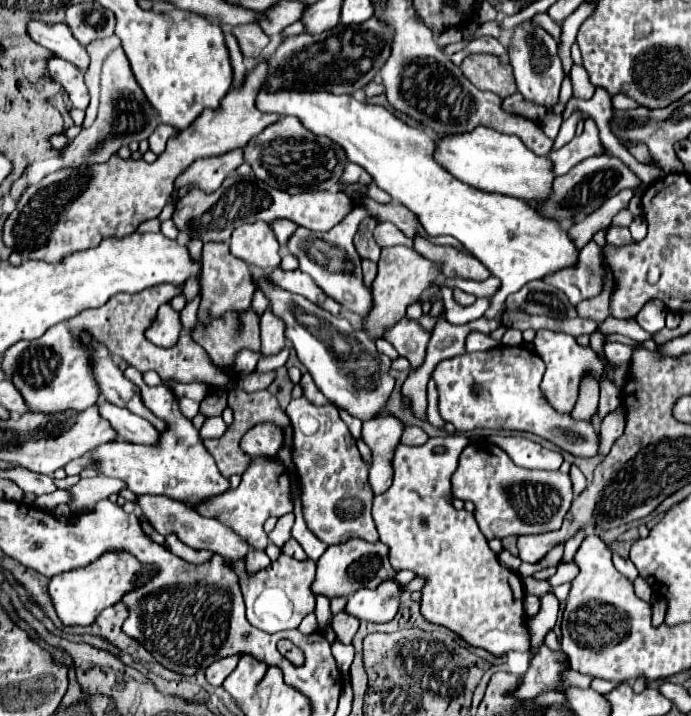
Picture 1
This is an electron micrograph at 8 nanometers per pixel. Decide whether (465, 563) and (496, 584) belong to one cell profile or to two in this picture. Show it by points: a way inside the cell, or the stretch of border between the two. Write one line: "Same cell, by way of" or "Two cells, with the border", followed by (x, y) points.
Same cell, by way of (488, 590)

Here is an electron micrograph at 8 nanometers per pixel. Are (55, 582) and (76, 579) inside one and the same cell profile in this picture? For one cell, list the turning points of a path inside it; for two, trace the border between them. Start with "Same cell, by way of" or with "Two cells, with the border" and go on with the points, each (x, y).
Same cell, by way of (65, 585)

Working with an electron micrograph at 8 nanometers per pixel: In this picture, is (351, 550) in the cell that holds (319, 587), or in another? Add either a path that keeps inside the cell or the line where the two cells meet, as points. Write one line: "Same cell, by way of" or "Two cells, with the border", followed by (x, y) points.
Same cell, by way of (334, 565)

